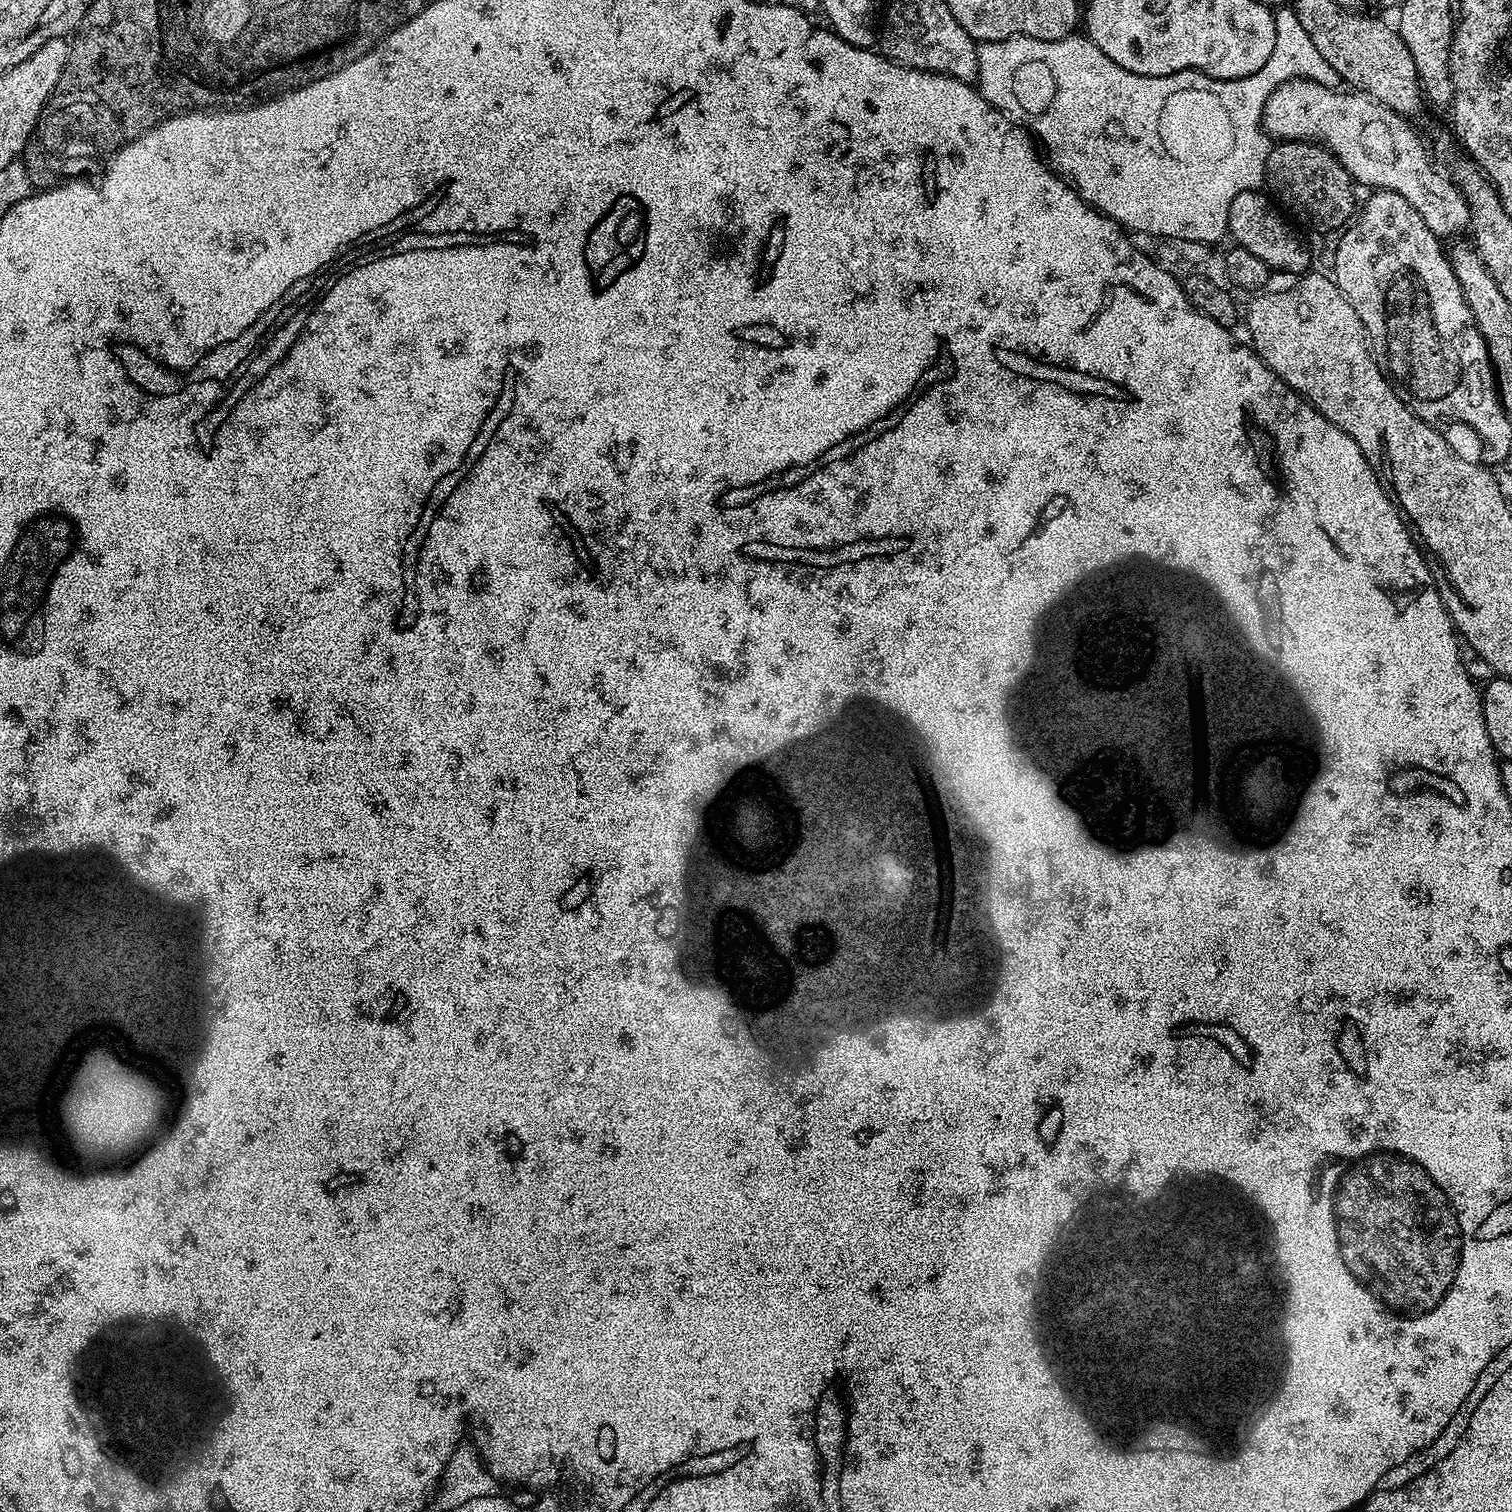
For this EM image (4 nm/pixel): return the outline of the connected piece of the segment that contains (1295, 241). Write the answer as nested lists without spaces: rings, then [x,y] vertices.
[[[1259,191],[1243,192],[1238,194],[1238,198],[1234,198],[1234,202],[1230,202],[1228,231],[1231,239],[1236,239],[1233,241],[1239,247],[1250,250],[1254,258],[1262,258],[1269,269],[1276,271],[1277,268],[1280,272],[1296,272],[1295,274],[1307,273],[1310,265],[1303,242],[1284,225],[1283,218],[1272,209],[1273,201],[1267,195],[1260,195]]]

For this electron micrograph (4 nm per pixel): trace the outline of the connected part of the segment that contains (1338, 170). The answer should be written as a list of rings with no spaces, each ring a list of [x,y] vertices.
[[[1285,140],[1277,143],[1266,158],[1264,184],[1277,201],[1280,199],[1298,219],[1308,224],[1321,224],[1324,228],[1344,226],[1353,219],[1358,208],[1358,200],[1356,204],[1356,196],[1352,193],[1352,175],[1335,154],[1319,142]]]

